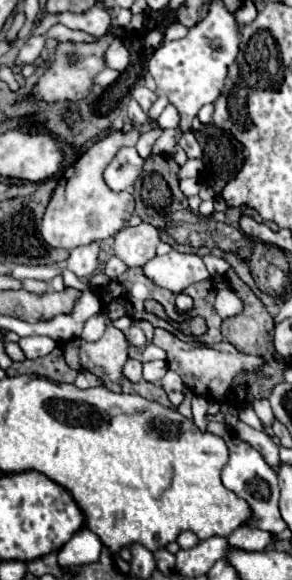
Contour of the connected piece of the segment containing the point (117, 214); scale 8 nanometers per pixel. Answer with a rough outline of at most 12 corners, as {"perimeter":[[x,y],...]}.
{"perimeter":[[111,133],[65,169],[41,235],[71,251],[109,239],[135,213],[103,169],[131,133]]}

